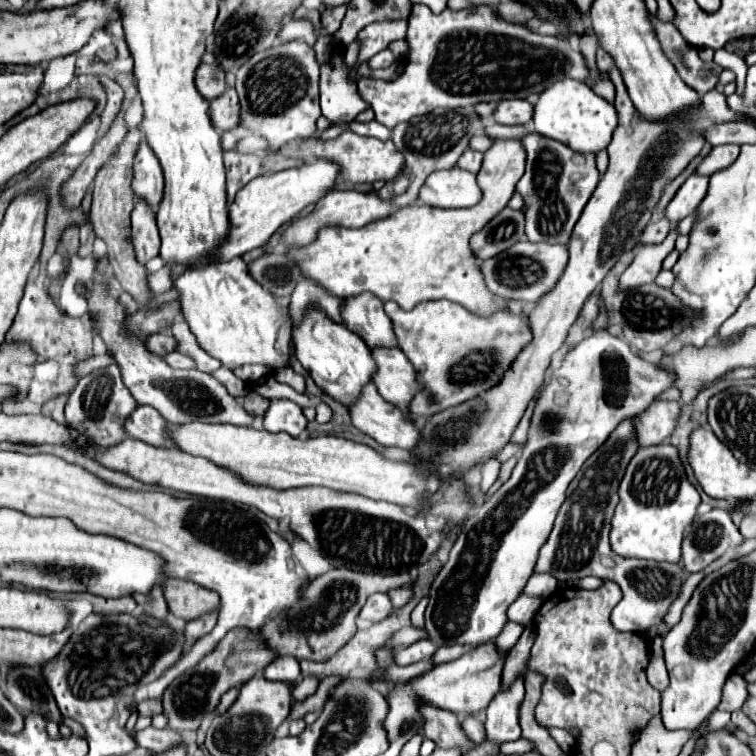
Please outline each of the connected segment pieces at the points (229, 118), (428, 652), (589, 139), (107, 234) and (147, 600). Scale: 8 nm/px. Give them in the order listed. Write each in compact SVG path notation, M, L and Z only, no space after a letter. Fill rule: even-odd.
M235 88L227 90L223 96L211 100L211 118L219 130L233 130L241 124L241 104Z
M419 640L419 642L411 644L409 648L395 652L395 664L407 666L407 664L413 664L413 662L419 662L419 660L429 660L435 654L435 650L437 650L435 642Z
M563 78L555 82L555 86L549 86L535 104L533 130L541 136L549 136L553 140L567 144L575 152L597 154L599 150L605 150L615 126L617 126L617 112L613 104L597 96L585 82L579 80Z
M131 128L123 142L117 146L113 160L103 164L95 176L93 182L93 206L91 206L91 222L95 228L95 234L105 240L107 252L111 258L111 268L115 272L115 278L121 282L121 288L135 296L137 302L141 302L143 310L147 308L145 302L149 300L151 292L147 290L147 268L135 260L131 236L129 236L129 214L135 206L135 198L131 194L131 178L133 178L133 158L137 154L137 148L143 140L143 134L139 128Z
M155 586L149 594L133 594L135 602L151 616L159 618L159 620L165 620L167 616L167 602L163 598L163 592L159 586Z

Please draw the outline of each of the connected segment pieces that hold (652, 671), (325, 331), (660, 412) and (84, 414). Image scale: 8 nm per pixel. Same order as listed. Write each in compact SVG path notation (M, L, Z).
M663 658L653 660L653 662L647 666L647 680L649 680L649 684L651 684L655 690L659 690L659 692L663 692L663 690L669 686L669 676L667 676L667 668L665 668Z
M319 308L309 310L301 318L301 322L291 328L291 338L297 360L311 374L315 384L345 406L355 402L361 388L371 380L375 372L375 362L367 344L343 324L337 324L327 318L327 314L323 314L323 310Z
M653 402L647 410L635 414L633 428L639 448L663 444L675 428L679 410L681 410L679 402Z
M111 364L107 368L93 370L79 380L79 384L75 386L75 390L71 392L71 396L67 400L65 418L67 418L67 424L71 424L75 430L87 434L97 446L109 448L109 446L119 444L125 438L123 422L125 422L127 414L131 414L131 410L135 410L135 404L137 402L131 398L131 392L127 390L127 386L123 386L119 368L115 364Z

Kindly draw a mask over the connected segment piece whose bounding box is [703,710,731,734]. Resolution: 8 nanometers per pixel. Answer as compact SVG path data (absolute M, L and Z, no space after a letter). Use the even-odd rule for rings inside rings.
M713 712L711 716L709 716L709 726L707 726L707 730L703 732L703 734L707 734L707 732L711 732L711 730L719 730L719 728L725 728L725 726L729 726L729 718L731 718L731 714L729 712Z

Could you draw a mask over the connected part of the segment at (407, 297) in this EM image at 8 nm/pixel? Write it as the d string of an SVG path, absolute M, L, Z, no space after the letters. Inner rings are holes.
M495 140L477 172L477 184L483 192L477 206L443 210L409 204L363 228L323 228L313 244L297 248L293 256L303 276L313 278L339 298L371 292L383 302L397 302L403 310L411 310L423 300L439 298L453 300L477 316L507 310L509 300L497 300L485 286L469 240L507 206L523 170L525 150L521 140Z

